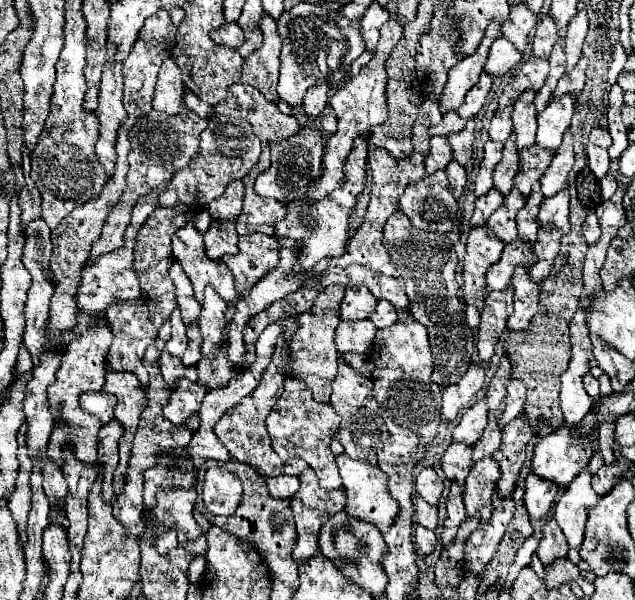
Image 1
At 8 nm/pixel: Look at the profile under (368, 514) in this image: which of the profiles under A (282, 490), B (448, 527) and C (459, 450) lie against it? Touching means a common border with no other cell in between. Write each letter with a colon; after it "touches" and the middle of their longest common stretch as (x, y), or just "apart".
A: apart
B: apart
C: apart

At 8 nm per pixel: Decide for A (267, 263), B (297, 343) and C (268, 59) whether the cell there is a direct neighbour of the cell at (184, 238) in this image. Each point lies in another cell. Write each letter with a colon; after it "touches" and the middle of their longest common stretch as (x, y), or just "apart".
A: touches (231, 275)
B: apart
C: apart

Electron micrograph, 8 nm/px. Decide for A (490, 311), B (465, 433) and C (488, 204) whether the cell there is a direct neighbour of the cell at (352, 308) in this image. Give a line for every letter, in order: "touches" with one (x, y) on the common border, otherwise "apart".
A: apart
B: apart
C: apart

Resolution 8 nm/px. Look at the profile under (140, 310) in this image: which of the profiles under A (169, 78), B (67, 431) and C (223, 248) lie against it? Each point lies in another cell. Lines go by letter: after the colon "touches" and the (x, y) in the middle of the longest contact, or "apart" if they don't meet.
A: apart
B: touches (111, 341)
C: apart

